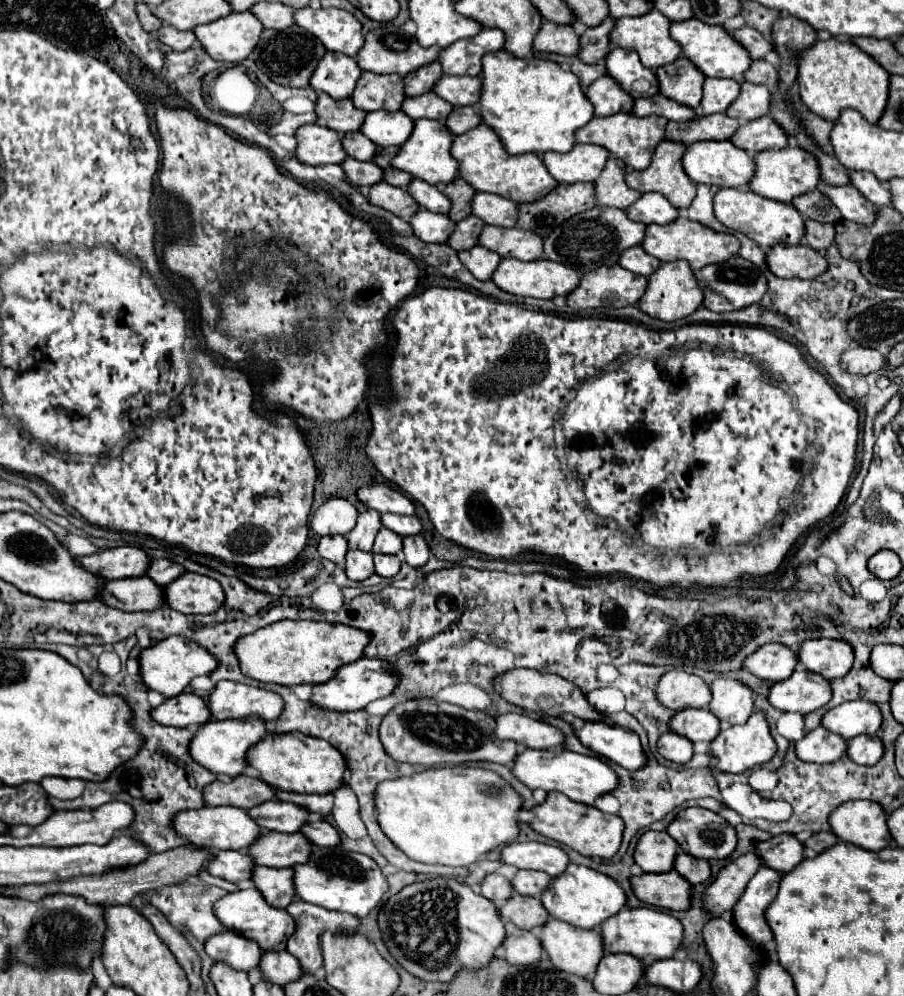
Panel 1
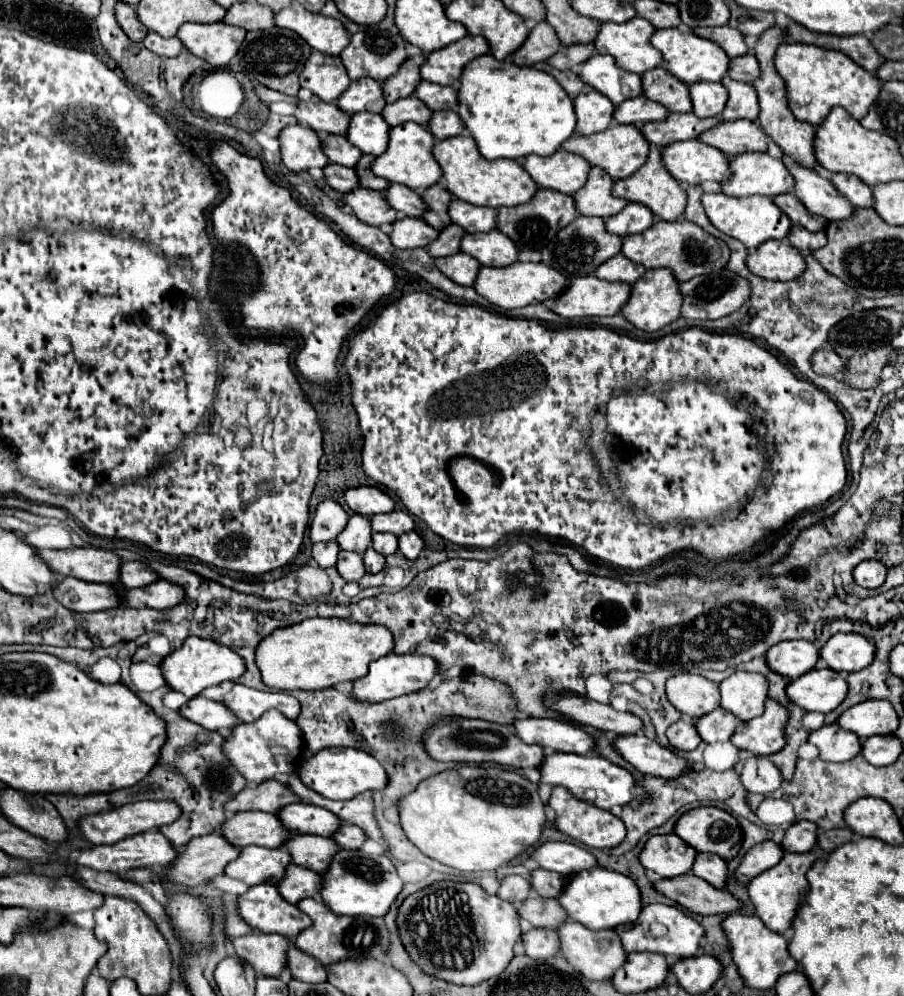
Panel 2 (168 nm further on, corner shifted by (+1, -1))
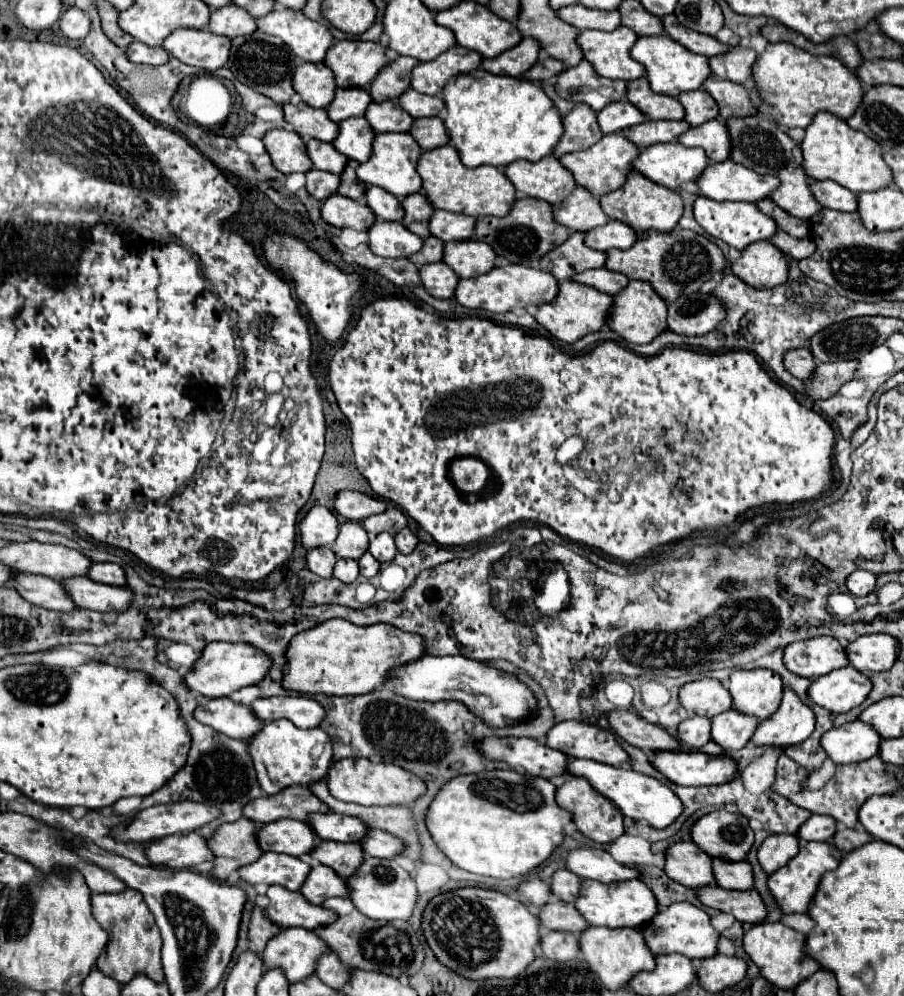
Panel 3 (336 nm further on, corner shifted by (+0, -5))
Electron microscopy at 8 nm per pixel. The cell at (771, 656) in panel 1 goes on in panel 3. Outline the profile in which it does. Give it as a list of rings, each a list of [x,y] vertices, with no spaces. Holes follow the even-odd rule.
[[[813,637],[785,647],[783,663],[801,677],[821,677],[837,667],[847,665],[847,653],[833,637]]]

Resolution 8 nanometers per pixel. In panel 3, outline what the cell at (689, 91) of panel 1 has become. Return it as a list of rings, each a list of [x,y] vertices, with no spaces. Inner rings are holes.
[[[645,77],[629,81],[627,83],[627,93],[625,99],[635,105],[645,117],[659,121],[659,119],[669,119],[669,121],[681,121],[685,111],[681,109],[681,103],[673,97],[661,97],[649,89],[649,81]]]

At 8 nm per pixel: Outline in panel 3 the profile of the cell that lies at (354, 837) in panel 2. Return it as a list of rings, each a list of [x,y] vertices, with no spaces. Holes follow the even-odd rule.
[[[371,829],[369,837],[365,837],[365,841],[361,841],[365,845],[365,853],[373,855],[373,857],[397,857],[405,851],[405,843],[381,829]]]

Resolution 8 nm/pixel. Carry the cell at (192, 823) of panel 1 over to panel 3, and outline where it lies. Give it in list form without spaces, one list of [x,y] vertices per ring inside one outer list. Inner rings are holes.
[[[273,821],[269,825],[263,825],[257,835],[261,849],[287,853],[293,857],[311,853],[319,845],[319,837],[305,821]]]

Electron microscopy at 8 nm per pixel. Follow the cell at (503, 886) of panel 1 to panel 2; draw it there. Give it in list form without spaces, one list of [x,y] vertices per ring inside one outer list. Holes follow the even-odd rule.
[[[510,875],[506,879],[500,881],[500,889],[498,889],[498,897],[508,901],[508,903],[520,903],[530,895],[530,883],[520,877],[520,875]]]

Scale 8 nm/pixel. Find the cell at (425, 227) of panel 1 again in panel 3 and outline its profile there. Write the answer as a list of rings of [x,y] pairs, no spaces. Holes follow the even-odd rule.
[[[375,221],[367,229],[367,245],[369,249],[379,257],[411,257],[417,253],[423,245],[423,241],[403,229],[401,223],[389,223],[389,221]]]

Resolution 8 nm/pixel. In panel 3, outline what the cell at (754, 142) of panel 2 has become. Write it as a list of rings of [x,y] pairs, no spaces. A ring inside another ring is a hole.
[[[719,119],[685,131],[677,141],[687,147],[705,149],[709,163],[719,163],[729,157],[729,137],[725,137],[725,123]]]

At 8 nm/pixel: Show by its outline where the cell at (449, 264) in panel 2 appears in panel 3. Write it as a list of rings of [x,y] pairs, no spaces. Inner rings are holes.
[[[443,261],[433,265],[423,265],[419,269],[419,279],[425,291],[435,299],[451,299],[453,289],[457,287],[459,281],[459,277]]]

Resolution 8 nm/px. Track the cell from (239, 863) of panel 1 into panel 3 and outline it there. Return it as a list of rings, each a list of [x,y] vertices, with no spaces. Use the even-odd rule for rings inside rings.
[[[267,851],[255,863],[249,863],[239,869],[243,881],[251,885],[281,885],[291,891],[301,889],[303,881],[307,879],[311,867],[303,863],[299,857],[281,855]]]

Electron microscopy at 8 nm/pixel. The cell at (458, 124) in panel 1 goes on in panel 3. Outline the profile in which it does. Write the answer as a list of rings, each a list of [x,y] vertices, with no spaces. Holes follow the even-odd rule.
[[[439,117],[415,119],[409,133],[419,143],[419,147],[423,151],[449,143],[449,137],[445,137],[445,129],[441,129],[441,119]]]

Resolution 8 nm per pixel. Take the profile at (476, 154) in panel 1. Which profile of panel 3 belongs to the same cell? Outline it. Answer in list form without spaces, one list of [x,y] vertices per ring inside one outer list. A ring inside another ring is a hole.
[[[451,145],[437,147],[433,151],[425,151],[417,161],[417,173],[423,181],[421,189],[433,209],[443,209],[449,213],[461,213],[469,217],[505,217],[509,213],[509,205],[513,205],[517,191],[509,185],[509,179],[497,167],[481,167],[481,169],[465,169],[457,151]]]

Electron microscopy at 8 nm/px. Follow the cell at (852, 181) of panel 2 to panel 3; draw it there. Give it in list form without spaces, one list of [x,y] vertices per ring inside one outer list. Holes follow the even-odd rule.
[[[813,181],[809,183],[809,189],[821,207],[835,211],[857,209],[857,197],[849,189],[841,189],[841,185],[837,185],[835,181]]]

